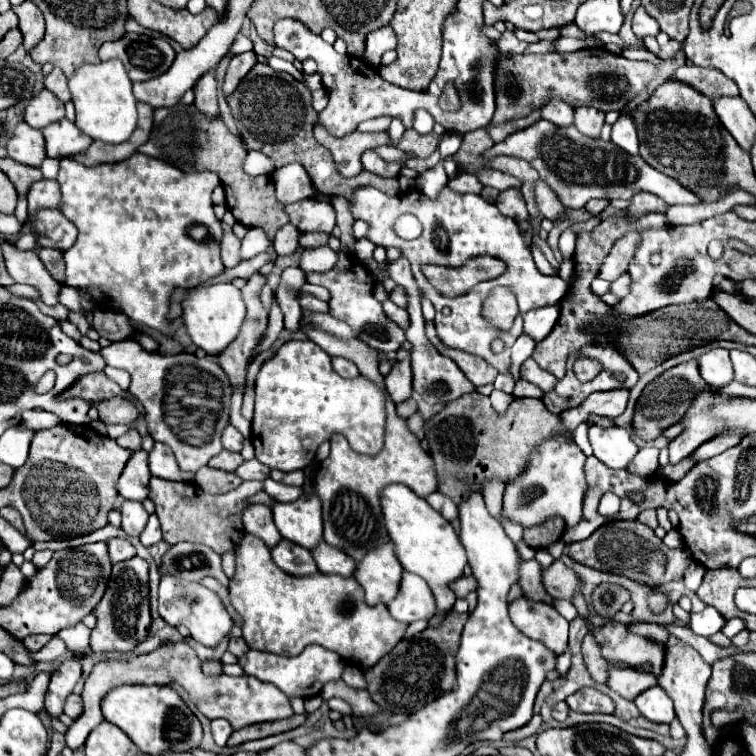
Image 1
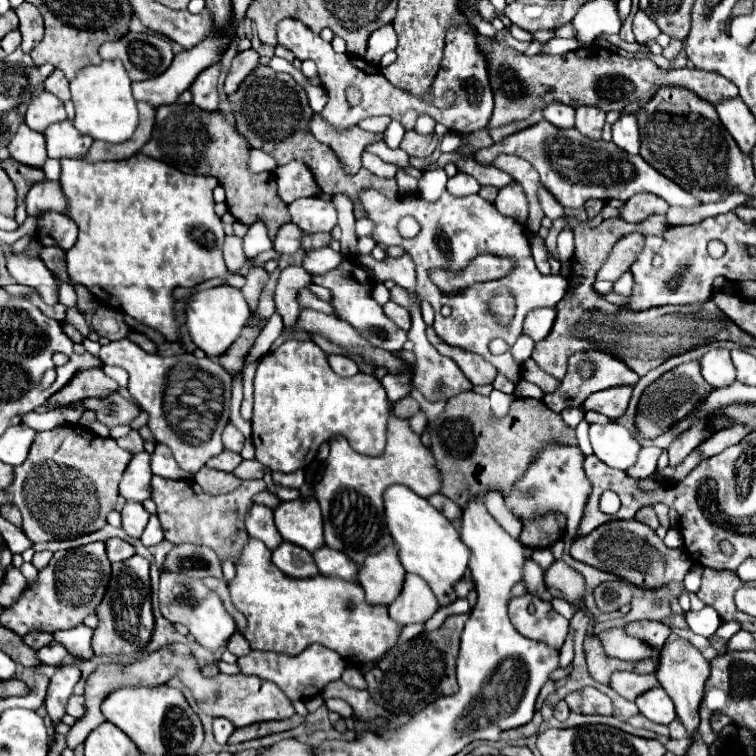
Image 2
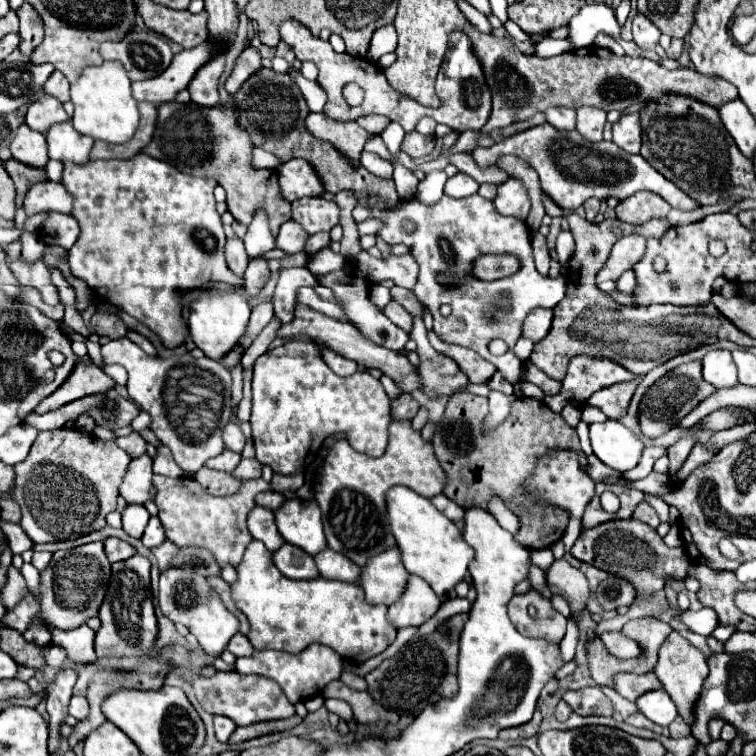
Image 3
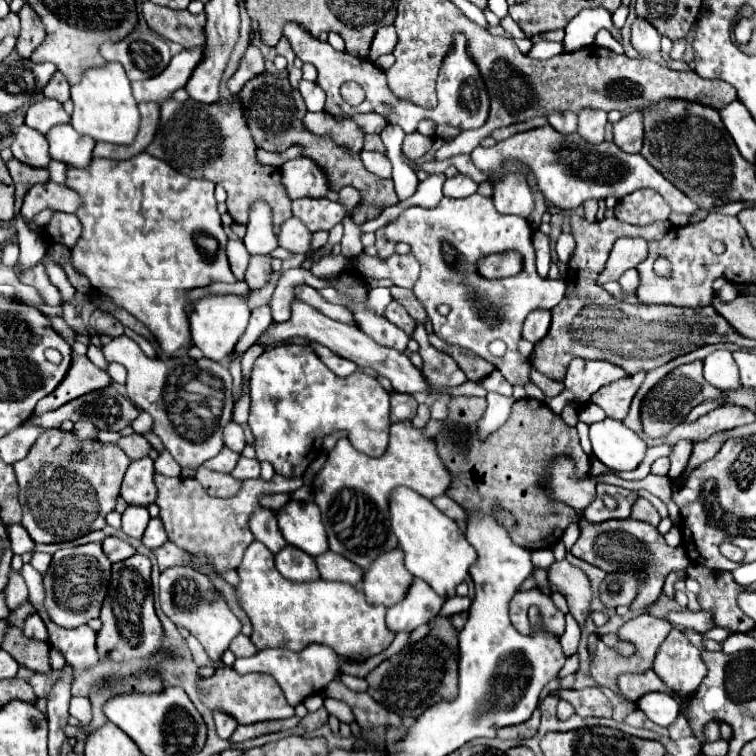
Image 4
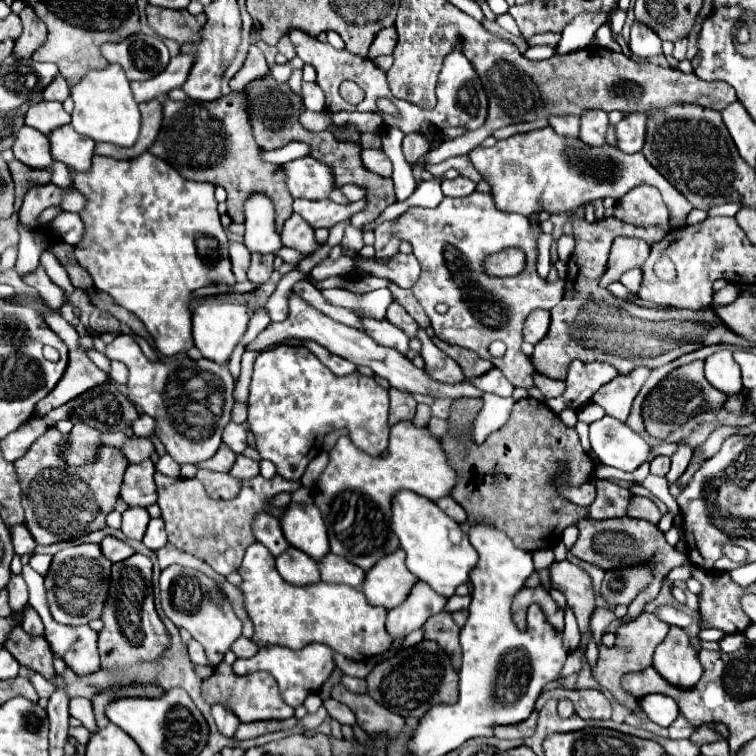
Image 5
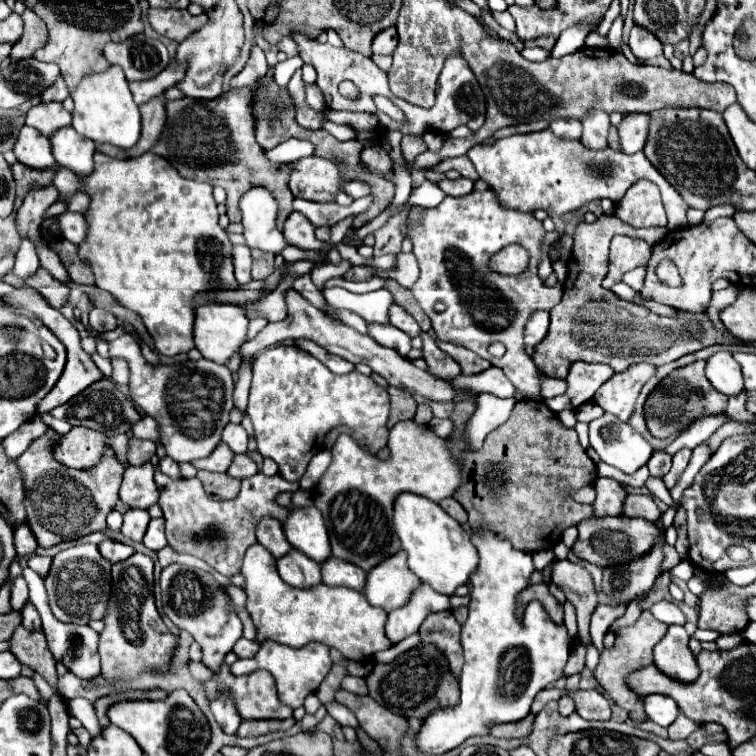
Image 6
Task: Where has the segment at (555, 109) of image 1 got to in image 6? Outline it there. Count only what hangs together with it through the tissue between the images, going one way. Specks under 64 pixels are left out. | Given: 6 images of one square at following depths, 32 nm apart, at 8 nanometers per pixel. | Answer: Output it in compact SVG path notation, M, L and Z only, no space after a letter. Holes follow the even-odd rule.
M552 120L550 130L564 140L580 140L582 136L580 120Z

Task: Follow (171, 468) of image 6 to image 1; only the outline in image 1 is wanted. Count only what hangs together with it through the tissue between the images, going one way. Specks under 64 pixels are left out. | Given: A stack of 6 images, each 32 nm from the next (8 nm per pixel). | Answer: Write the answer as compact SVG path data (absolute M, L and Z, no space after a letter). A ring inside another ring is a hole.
M156 442L154 450L150 452L150 472L152 476L164 478L164 480L180 480L180 482L192 482L194 474L184 472L178 468L176 458L172 456L172 450L166 444Z

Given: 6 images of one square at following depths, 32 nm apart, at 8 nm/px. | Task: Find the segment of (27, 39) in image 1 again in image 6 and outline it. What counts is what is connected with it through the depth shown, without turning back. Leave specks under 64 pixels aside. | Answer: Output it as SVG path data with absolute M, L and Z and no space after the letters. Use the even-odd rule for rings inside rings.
M26 10L22 20L24 20L24 36L12 46L12 52L10 52L12 62L22 58L32 58L34 52L44 48L48 42L46 24L32 10Z

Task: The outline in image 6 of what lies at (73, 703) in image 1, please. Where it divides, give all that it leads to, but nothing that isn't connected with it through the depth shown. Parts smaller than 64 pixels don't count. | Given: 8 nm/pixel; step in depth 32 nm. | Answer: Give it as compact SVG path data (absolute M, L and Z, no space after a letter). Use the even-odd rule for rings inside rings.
M74 698L74 700L70 700L70 708L72 708L72 714L90 732L90 736L100 736L102 726L100 726L100 722L96 718L96 710L94 710L92 702L88 702L84 698Z

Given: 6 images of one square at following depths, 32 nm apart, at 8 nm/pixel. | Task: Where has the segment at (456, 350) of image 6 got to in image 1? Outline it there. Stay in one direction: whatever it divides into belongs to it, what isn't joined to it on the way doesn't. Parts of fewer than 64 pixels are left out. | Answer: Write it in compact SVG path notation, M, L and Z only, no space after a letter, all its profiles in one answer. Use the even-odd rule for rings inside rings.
M426 322L426 336L428 336L428 340L440 350L440 354L452 358L452 360L458 364L458 368L464 372L464 376L466 376L474 386L492 384L494 378L498 376L496 368L492 368L492 366L490 366L486 360L482 360L480 356L474 356L474 354L456 350L456 348L444 346L444 344L438 340L438 336L436 336L434 322Z

